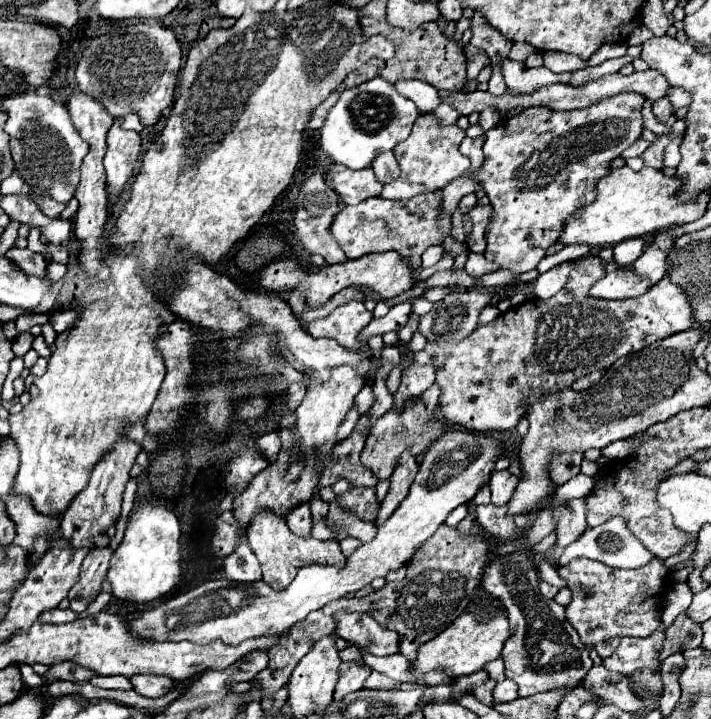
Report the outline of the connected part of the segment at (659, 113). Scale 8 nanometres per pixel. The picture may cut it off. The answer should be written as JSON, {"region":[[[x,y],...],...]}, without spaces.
{"region":[[[662,97],[662,99],[658,99],[658,101],[654,101],[654,107],[652,107],[652,113],[656,115],[656,119],[658,121],[668,121],[668,117],[672,115],[672,105],[670,105],[670,101],[666,99],[666,97]]]}

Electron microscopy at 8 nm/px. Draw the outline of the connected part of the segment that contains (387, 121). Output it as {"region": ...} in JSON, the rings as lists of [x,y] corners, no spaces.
{"region":[[[380,77],[360,83],[358,87],[344,87],[320,129],[322,151],[334,163],[346,165],[350,169],[364,169],[374,161],[376,155],[394,149],[396,143],[404,141],[410,135],[416,117],[416,105],[402,97],[392,83]]]}

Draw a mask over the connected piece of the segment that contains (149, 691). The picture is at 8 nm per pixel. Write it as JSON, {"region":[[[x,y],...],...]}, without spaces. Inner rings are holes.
{"region":[[[136,675],[130,677],[130,683],[134,691],[144,697],[162,697],[174,687],[174,681],[170,677],[158,677],[158,675]]]}

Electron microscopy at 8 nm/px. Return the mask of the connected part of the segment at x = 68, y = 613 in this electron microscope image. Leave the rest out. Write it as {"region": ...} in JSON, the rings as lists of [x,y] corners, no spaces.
{"region":[[[48,609],[40,615],[42,623],[70,623],[78,617],[78,613],[74,613],[72,609]]]}

